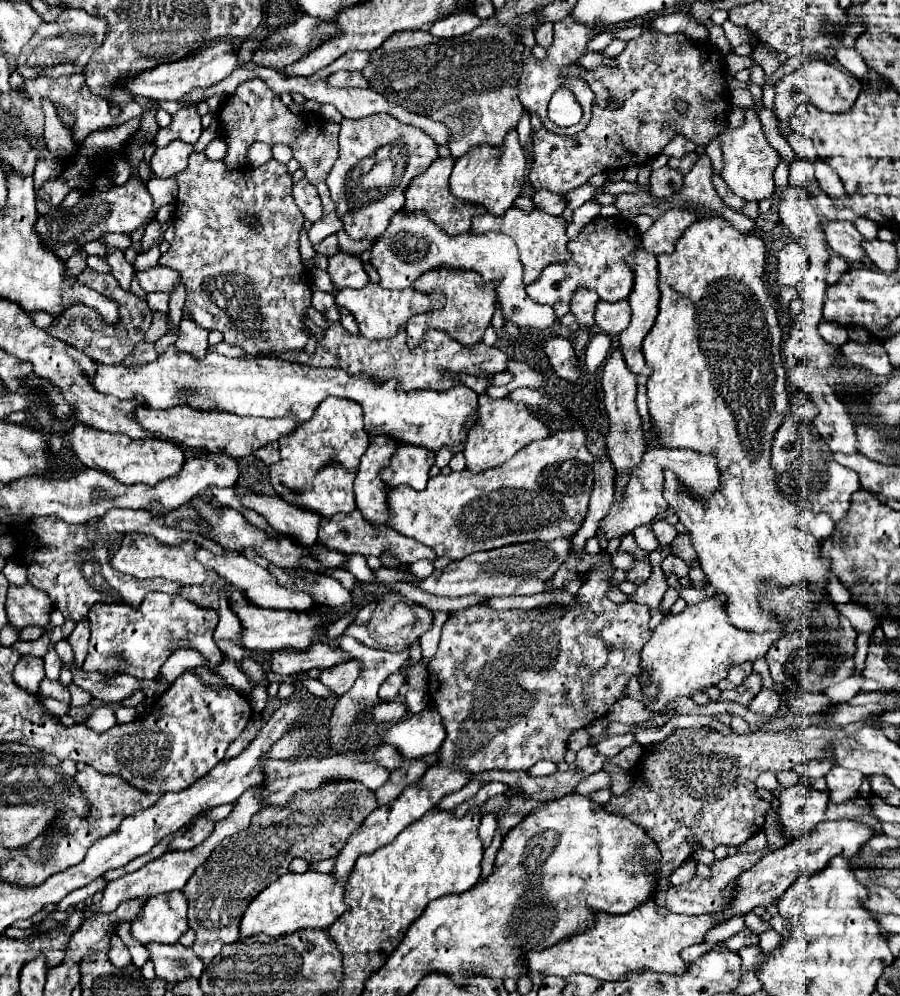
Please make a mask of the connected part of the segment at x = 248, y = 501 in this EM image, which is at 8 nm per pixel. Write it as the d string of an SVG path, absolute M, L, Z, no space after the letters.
M235 486L237 494L245 508L259 512L265 516L265 520L279 532L293 536L303 546L315 546L317 544L317 530L321 516L315 512L297 508L281 500L279 496L265 496L257 492L245 492L241 486Z

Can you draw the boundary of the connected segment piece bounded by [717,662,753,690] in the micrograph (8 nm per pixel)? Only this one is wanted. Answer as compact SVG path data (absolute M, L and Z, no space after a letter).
M743 662L743 664L733 664L733 666L729 666L727 678L719 680L719 682L717 682L717 688L719 688L719 690L737 688L737 686L745 680L745 676L749 676L751 670L753 670L753 668L751 668L751 662Z

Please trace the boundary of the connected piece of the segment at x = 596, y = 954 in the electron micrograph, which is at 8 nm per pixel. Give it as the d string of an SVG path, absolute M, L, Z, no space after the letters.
M649 900L641 908L629 912L629 916L615 916L605 912L595 912L593 924L585 932L577 932L571 938L565 938L551 948L541 952L525 952L527 974L543 976L561 976L569 978L571 974L589 974L599 980L619 980L629 970L655 970L681 974L687 964L679 958L679 952L691 944L699 944L709 928L715 926L713 916L685 916L669 912Z

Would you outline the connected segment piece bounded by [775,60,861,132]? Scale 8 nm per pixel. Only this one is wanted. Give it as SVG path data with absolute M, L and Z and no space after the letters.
M809 60L799 70L783 76L777 82L777 86L775 86L775 112L777 112L777 118L779 118L779 130L781 132L783 132L783 126L785 126L785 132L793 132L787 126L791 126L789 118L793 116L793 110L797 110L799 104L811 102L813 106L817 106L821 110L829 110L829 112L839 112L839 110L849 108L849 104L853 104L855 84L857 84L857 90L859 90L861 82L857 78L853 78L849 72L845 72L843 68L839 68L831 62L827 62L829 68L817 68L819 62L825 62L825 60Z

